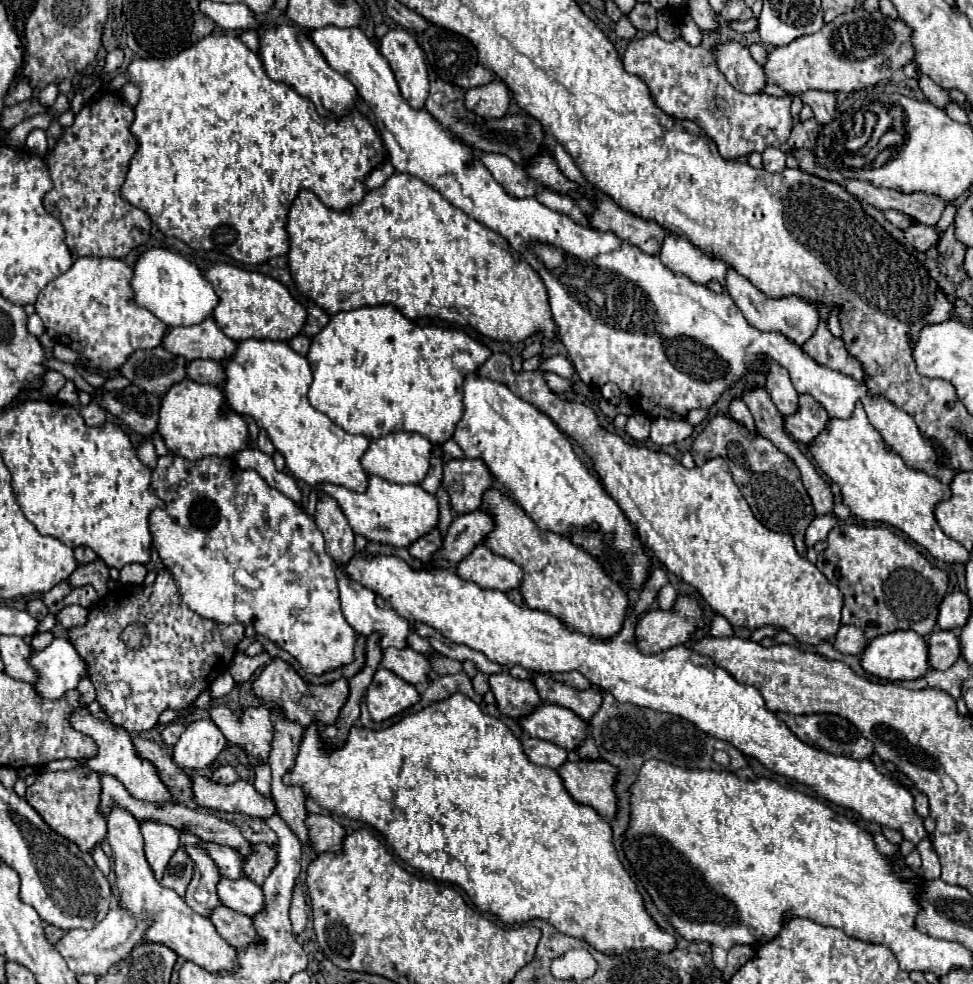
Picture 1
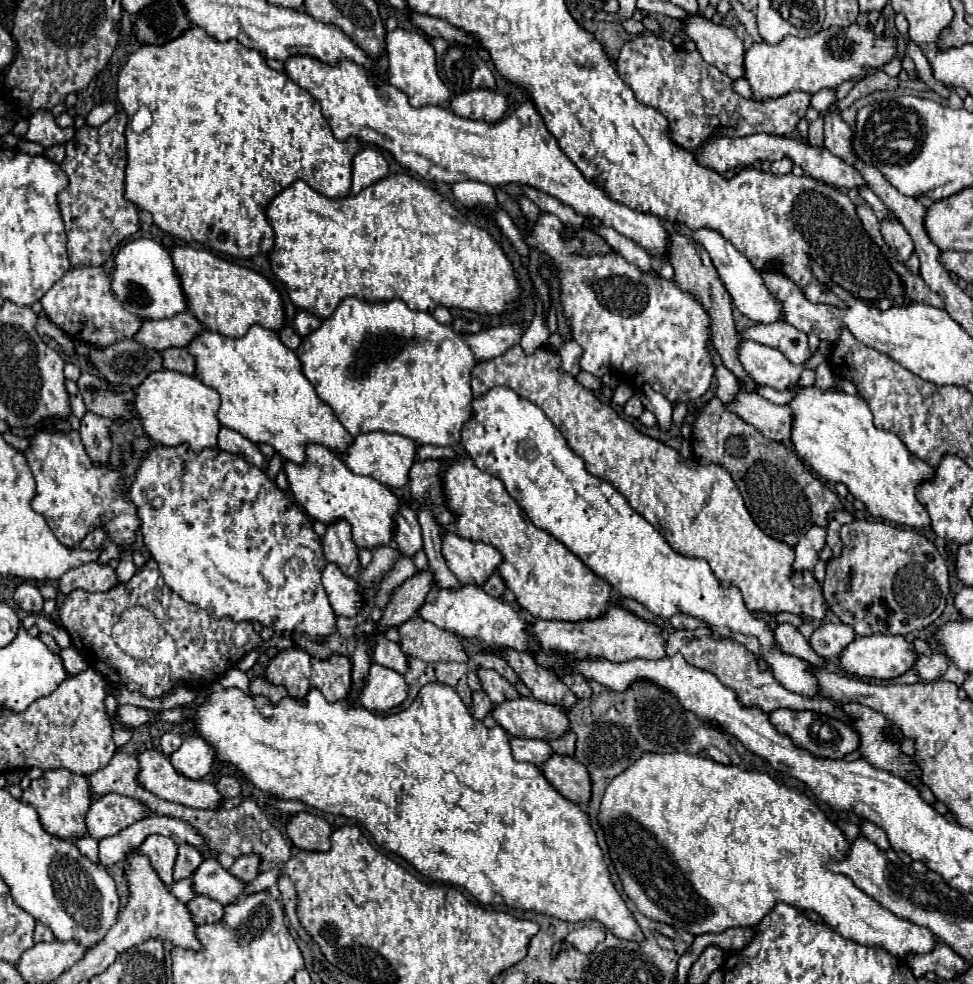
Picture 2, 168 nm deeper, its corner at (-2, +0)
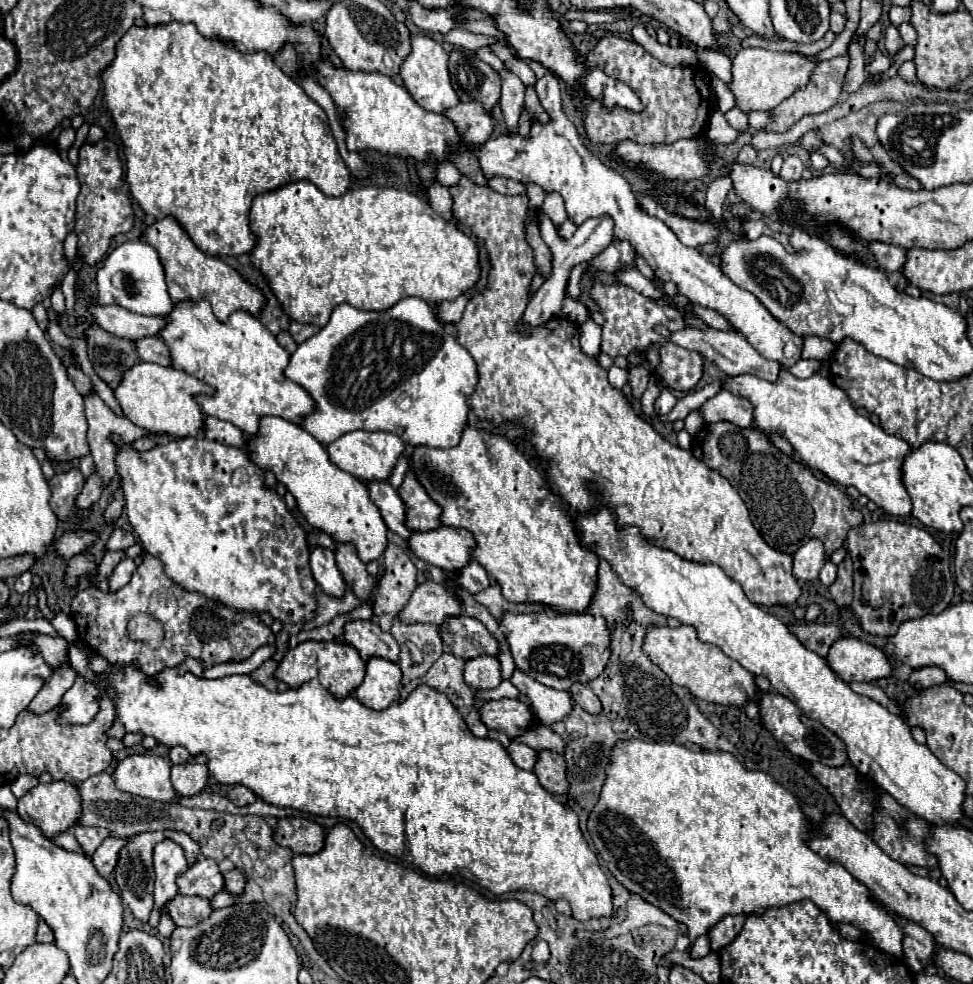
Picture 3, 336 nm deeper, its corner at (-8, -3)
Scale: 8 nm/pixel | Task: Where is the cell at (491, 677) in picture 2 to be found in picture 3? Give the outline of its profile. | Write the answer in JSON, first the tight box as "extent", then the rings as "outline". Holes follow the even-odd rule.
{"extent":[464,655,500,689],"outline":[[[478,655],[464,661],[464,681],[472,689],[494,689],[500,685],[500,663],[492,655]]]}

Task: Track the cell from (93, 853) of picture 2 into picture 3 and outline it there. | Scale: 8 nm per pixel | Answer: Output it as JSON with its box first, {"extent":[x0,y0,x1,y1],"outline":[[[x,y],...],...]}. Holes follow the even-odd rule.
{"extent":[54,831,82,853],"outline":[[[64,831],[64,833],[56,835],[56,837],[54,837],[54,845],[58,845],[58,847],[64,847],[66,851],[82,853],[82,851],[80,851],[80,845],[76,843],[76,839],[74,839],[74,835],[72,835],[72,831]]]}

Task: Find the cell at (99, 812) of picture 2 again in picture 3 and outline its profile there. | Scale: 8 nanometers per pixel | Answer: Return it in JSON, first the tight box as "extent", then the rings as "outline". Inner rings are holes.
{"extent":[74,827,108,855],"outline":[[[74,827],[74,837],[80,843],[84,855],[92,855],[108,837],[108,831],[100,831],[100,827]]]}

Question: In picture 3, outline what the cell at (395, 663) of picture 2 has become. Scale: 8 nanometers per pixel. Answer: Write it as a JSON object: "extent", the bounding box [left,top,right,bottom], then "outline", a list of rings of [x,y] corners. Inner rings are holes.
{"extent":[342,619,400,663],"outline":[[[360,619],[348,621],[344,625],[342,639],[346,643],[352,643],[364,661],[368,661],[370,657],[384,657],[384,659],[396,663],[398,653],[400,653],[394,637],[390,633],[382,631],[372,621],[360,621]]]}

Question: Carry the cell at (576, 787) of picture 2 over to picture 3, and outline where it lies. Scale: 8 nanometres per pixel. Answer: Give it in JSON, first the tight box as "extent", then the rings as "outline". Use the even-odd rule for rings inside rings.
{"extent":[534,749,568,795],"outline":[[[542,749],[536,755],[536,765],[534,765],[534,773],[540,781],[540,785],[552,793],[552,795],[564,795],[564,791],[568,791],[568,781],[564,779],[564,757],[556,751],[548,751]]]}

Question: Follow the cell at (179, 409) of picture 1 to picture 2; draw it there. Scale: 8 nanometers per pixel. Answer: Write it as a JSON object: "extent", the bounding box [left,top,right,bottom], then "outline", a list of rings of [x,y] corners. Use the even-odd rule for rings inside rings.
{"extent":[136,370,220,452],"outline":[[[172,370],[154,372],[136,388],[136,410],[146,434],[164,446],[190,444],[194,452],[218,448],[220,422],[216,418],[220,396],[214,388],[202,384],[196,376],[186,376]]]}

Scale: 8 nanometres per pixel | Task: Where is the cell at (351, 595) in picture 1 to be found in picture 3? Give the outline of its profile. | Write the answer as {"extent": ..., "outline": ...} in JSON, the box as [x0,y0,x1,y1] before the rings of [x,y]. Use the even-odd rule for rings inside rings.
{"extent":[310,547,346,597],"outline":[[[314,547],[310,553],[310,571],[324,593],[336,597],[344,595],[346,583],[334,563],[334,551],[326,547]]]}

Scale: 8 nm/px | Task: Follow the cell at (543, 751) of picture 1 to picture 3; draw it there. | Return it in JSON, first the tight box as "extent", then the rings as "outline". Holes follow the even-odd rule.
{"extent":[506,741,536,771],"outline":[[[512,741],[512,743],[508,745],[506,751],[508,751],[508,755],[510,755],[510,759],[514,761],[516,767],[520,767],[520,769],[524,769],[524,771],[532,771],[532,769],[534,769],[534,763],[536,763],[536,751],[534,751],[532,747]]]}

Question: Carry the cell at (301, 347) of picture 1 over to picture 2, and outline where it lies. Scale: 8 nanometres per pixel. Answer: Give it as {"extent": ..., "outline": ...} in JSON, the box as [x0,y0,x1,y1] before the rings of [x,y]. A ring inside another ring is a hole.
{"extent":[280,326,302,350],"outline":[[[286,326],[286,328],[280,332],[280,340],[282,340],[290,350],[296,350],[296,348],[302,344],[302,338],[300,338],[290,326]]]}

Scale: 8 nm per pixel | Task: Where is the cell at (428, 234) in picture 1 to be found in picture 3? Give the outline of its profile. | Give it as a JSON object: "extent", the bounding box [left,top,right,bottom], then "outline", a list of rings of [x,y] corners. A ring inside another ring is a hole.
{"extent":[250,181,480,327],"outline":[[[310,181],[288,183],[254,197],[250,231],[256,237],[250,261],[266,277],[284,313],[292,321],[318,327],[328,323],[332,309],[340,303],[364,311],[384,311],[410,295],[426,303],[454,301],[480,275],[478,247],[472,237],[446,223],[424,199],[390,187],[356,187],[340,197],[328,197]]]}

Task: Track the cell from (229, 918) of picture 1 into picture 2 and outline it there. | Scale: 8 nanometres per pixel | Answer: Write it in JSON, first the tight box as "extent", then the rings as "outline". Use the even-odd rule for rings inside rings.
{"extent":[188,896,224,924],"outline":[[[198,896],[198,900],[192,900],[188,910],[192,912],[196,924],[218,924],[224,916],[224,906],[216,900],[210,900],[208,896]]]}

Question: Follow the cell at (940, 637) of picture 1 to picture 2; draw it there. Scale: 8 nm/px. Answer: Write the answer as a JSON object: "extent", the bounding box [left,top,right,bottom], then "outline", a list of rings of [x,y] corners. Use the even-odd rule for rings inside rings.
{"extent":[914,652,948,682],"outline":[[[932,652],[928,656],[920,654],[914,668],[918,670],[918,676],[924,682],[932,682],[932,680],[940,678],[946,672],[946,668],[948,668],[948,656],[944,652]]]}

